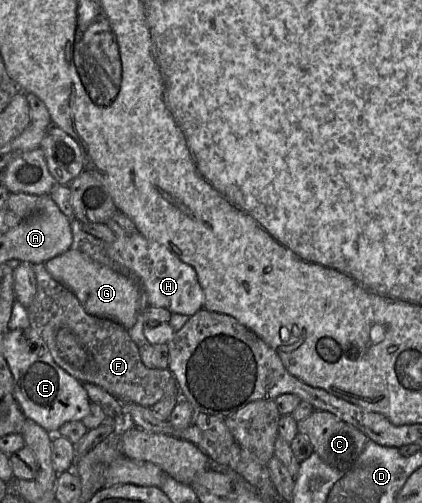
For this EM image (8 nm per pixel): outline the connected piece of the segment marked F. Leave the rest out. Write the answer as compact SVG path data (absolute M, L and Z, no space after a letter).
M43 264L33 265L36 293L27 308L30 329L45 342L55 363L82 383L95 384L122 403L151 408L165 396L180 395L168 368L146 368L136 344L119 323L89 315L71 290L53 279Z

